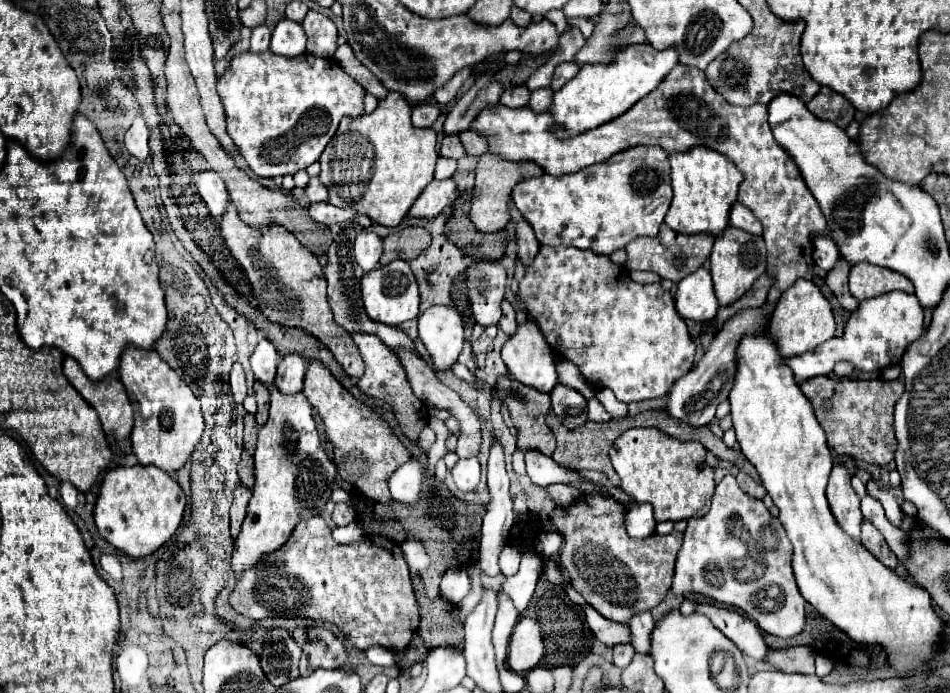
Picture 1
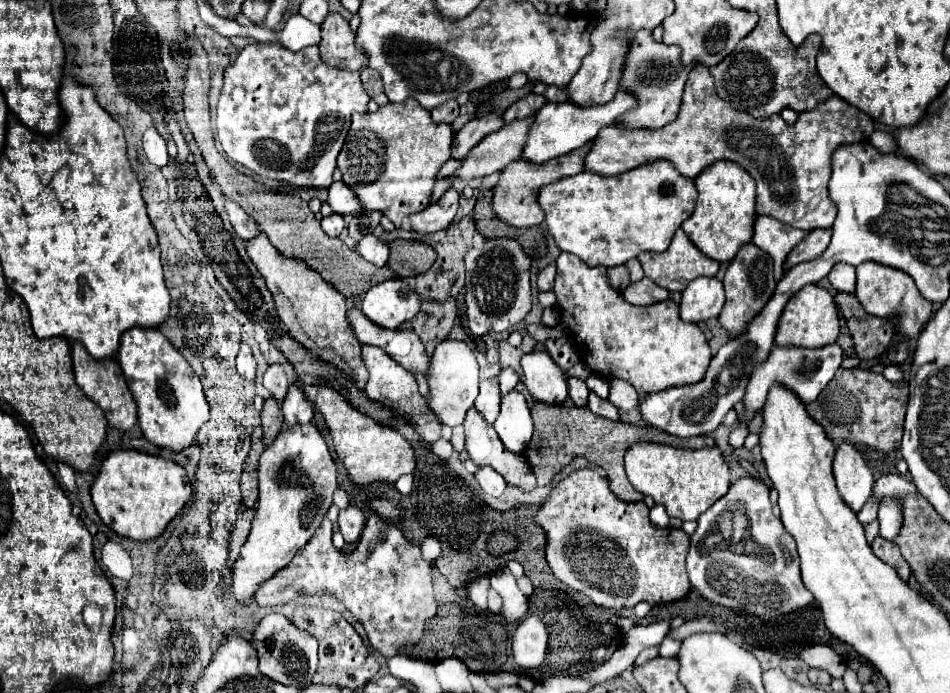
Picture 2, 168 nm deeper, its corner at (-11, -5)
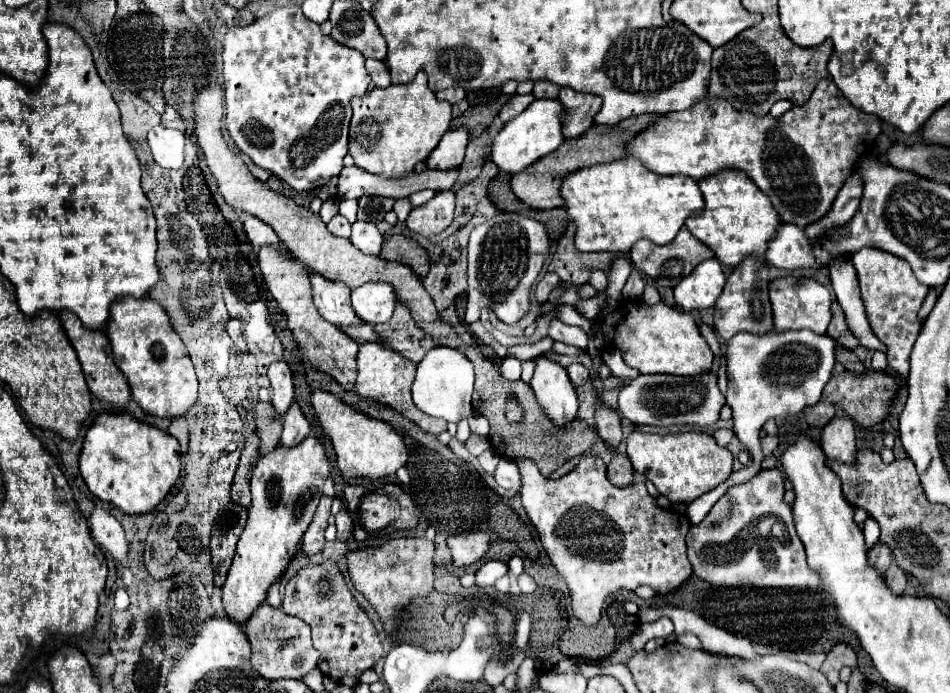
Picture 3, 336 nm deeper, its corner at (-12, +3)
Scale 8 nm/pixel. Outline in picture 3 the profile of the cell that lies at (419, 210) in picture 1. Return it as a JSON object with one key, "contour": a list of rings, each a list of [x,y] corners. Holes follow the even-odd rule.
{"contour":[[[452,189],[436,193],[436,197],[430,199],[426,205],[414,207],[410,211],[406,225],[424,237],[444,231],[454,215],[454,199],[456,195]]]}

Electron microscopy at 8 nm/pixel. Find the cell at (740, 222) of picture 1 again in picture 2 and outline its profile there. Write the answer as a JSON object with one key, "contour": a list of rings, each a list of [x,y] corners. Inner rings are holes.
{"contour":[[[757,217],[755,221],[755,235],[753,243],[767,251],[773,259],[775,267],[775,281],[779,281],[785,273],[785,259],[789,251],[805,237],[805,231],[793,229],[773,217]]]}

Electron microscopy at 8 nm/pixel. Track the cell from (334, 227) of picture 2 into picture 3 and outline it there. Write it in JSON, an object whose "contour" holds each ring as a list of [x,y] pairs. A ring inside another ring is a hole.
{"contour":[[[334,215],[328,223],[328,231],[332,235],[338,235],[338,237],[350,237],[350,223],[342,215]]]}

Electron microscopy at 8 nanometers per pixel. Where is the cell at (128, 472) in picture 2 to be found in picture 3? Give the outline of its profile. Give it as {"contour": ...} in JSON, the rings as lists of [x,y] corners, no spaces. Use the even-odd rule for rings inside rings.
{"contour":[[[102,413],[84,437],[80,473],[90,493],[126,515],[146,515],[156,509],[180,479],[180,471],[180,443],[172,435],[148,427],[130,415]]]}

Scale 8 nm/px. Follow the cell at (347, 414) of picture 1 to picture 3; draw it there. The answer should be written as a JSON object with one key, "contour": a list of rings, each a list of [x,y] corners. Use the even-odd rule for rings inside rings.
{"contour":[[[320,389],[312,393],[312,405],[316,409],[322,429],[326,431],[326,435],[334,445],[336,461],[344,479],[386,477],[386,475],[394,475],[400,467],[406,465],[408,449],[402,437],[392,427],[388,427],[388,423],[380,423],[378,419],[364,415],[362,411],[352,411],[352,407],[340,403],[336,395]]]}

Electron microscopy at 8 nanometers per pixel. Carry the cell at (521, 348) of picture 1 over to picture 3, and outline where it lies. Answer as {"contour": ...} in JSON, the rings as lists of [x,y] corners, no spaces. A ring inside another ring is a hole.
{"contour":[[[544,355],[536,357],[536,371],[530,385],[536,393],[538,403],[542,405],[544,413],[554,421],[554,425],[562,427],[576,419],[578,415],[576,389],[560,363]]]}

